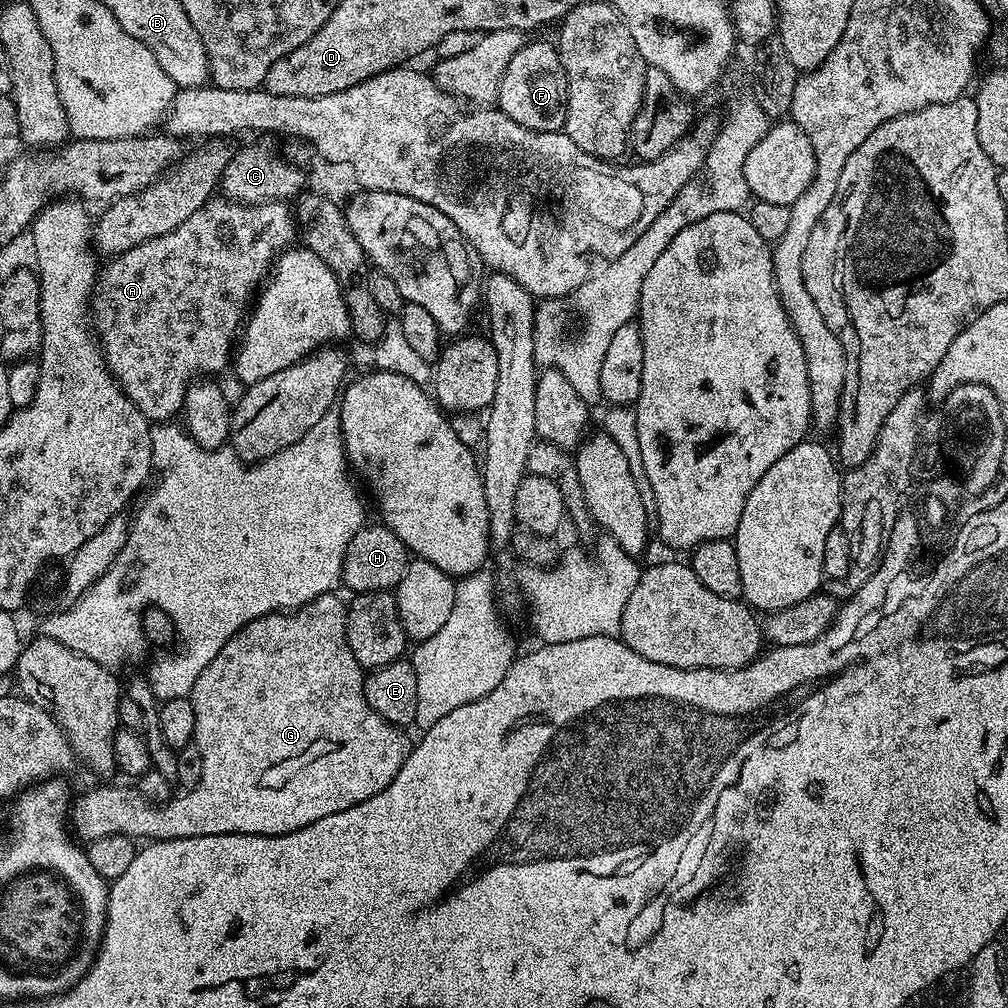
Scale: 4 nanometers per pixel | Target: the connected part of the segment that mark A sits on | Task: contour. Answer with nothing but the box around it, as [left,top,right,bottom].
[90,198,298,422]

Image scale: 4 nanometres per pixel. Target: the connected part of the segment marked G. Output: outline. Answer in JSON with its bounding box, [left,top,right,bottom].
[70,592,410,842]

